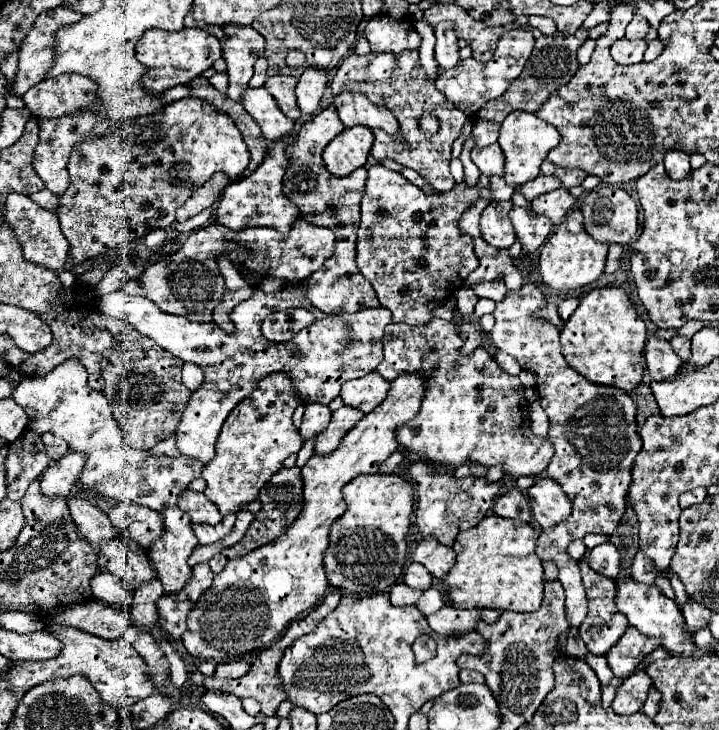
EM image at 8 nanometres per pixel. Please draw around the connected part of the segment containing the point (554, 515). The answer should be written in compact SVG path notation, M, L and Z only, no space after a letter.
M551 478L537 480L527 490L527 498L529 498L529 504L531 504L533 518L543 530L553 528L553 524L565 520L571 514L571 508L573 508L569 496Z

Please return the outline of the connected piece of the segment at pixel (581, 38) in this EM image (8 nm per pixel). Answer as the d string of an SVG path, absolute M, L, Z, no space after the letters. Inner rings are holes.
M579 28L575 34L555 32L551 36L545 36L539 30L531 30L531 32L535 36L535 50L533 50L529 62L525 64L523 72L513 80L513 84L505 90L503 96L499 96L497 100L489 100L489 104L485 104L485 108L481 108L477 112L477 118L503 122L505 116L515 110L537 112L537 108L541 108L541 104L549 98L549 92L557 90L561 84L569 82L573 78L573 74L577 72L577 68L579 68L577 48L587 40L587 30Z

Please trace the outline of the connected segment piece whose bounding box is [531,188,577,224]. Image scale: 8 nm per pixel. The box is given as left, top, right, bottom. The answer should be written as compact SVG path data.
M553 190L547 192L543 196L537 196L531 206L535 214L543 214L547 216L553 224L561 224L561 220L565 218L565 214L573 208L573 204L577 202L577 198L573 198L569 194L569 190Z

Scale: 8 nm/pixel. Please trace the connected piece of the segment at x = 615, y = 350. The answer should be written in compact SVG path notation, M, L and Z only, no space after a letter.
M601 288L581 296L579 308L561 330L563 356L569 368L593 384L633 390L643 378L643 346L647 342L645 322L621 288Z

